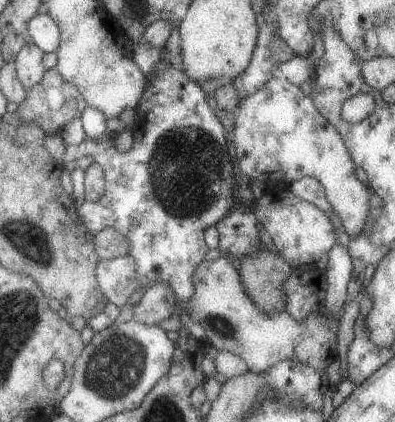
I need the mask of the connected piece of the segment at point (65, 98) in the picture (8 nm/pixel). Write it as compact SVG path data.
M54 68L45 70L42 78L34 86L25 89L24 100L18 104L17 112L22 122L36 124L44 132L54 133L72 118L79 117L85 107L85 100L78 89L61 78Z

